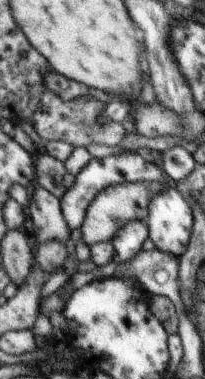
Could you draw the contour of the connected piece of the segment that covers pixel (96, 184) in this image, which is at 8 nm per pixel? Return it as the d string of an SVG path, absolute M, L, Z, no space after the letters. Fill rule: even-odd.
M120 153L99 159L92 158L75 176L71 187L66 188L64 195L59 199L60 211L65 224L69 229L80 228L84 211L91 199L103 188L119 183L132 183L137 181L158 181L164 177L157 167L144 161L137 153Z

